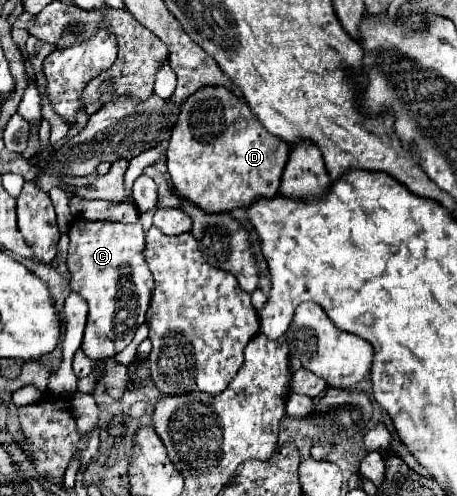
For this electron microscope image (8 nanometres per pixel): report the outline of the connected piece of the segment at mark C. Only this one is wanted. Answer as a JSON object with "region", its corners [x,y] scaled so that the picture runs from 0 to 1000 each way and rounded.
{"region":[[[168,444],[151,464],[151,480],[155,488],[151,488],[147,536],[155,548],[155,581],[160,589],[177,593],[195,613],[195,645],[190,645],[177,706],[204,730],[247,722],[252,714],[260,714],[269,702],[282,698],[300,661],[317,649],[317,629],[330,605],[335,565],[313,524],[317,468],[309,460],[309,448],[269,452],[269,448],[190,448],[190,444],[173,448]]]}

